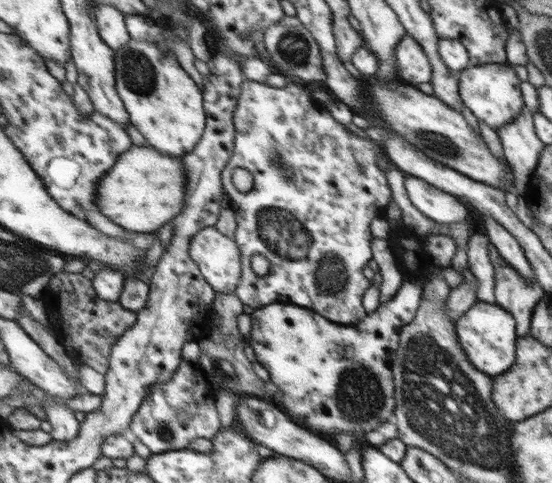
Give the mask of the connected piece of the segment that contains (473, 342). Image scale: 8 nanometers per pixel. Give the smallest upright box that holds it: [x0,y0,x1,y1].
[455,301,518,377]

